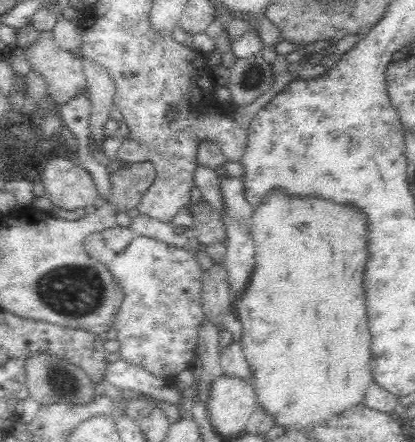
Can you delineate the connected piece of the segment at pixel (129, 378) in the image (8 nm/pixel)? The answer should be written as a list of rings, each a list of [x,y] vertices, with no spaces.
[[[117,359],[106,365],[105,381],[117,388],[131,389],[137,394],[148,395],[155,399],[162,399],[167,403],[177,405],[181,401],[181,392],[176,388],[176,381],[165,381],[157,377],[151,376],[149,372],[145,372],[143,368],[133,365],[125,360]]]

